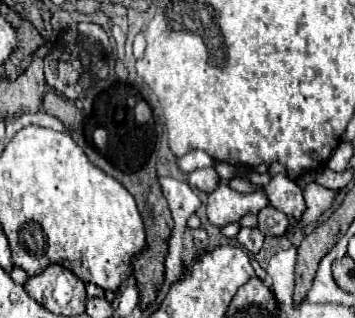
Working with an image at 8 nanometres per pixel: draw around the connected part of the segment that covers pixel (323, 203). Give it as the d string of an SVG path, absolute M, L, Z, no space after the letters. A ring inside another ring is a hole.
M310 183L306 185L304 189L304 199L306 199L306 211L302 215L302 223L312 223L316 221L324 209L328 209L334 201L334 195L336 191L330 191L330 189L324 189L316 183Z

